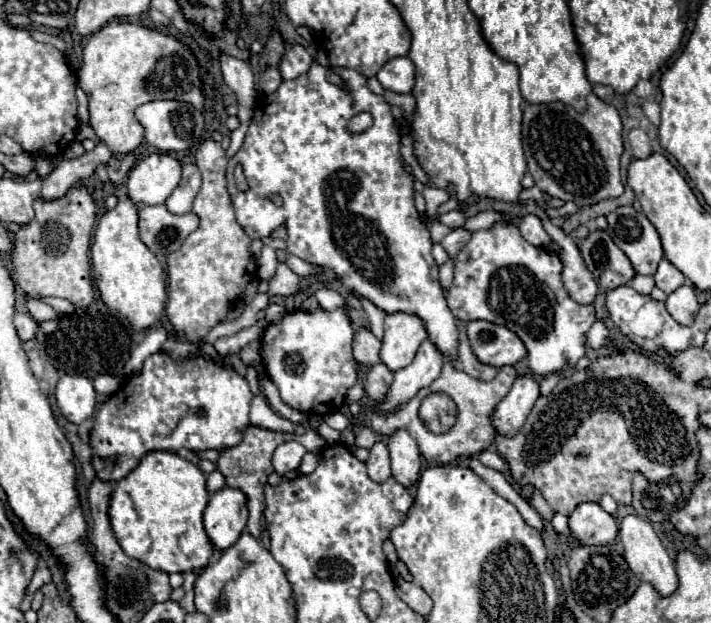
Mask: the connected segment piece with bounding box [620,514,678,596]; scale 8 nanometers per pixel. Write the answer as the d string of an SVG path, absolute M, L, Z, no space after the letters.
M636 514L626 516L620 522L620 540L624 544L624 558L630 566L630 570L636 574L636 578L640 578L642 582L650 582L660 596L670 596L676 592L678 574L676 574L674 562L668 556L666 548L662 546L662 540L658 538L658 534L654 532L654 528L650 526L650 522L646 518L636 516Z

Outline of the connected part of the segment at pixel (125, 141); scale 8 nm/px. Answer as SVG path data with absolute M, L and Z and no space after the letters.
M120 20L108 22L84 46L78 84L88 94L90 126L114 154L130 154L144 142L144 128L134 116L138 106L152 100L180 100L204 112L206 104L200 64L182 40Z

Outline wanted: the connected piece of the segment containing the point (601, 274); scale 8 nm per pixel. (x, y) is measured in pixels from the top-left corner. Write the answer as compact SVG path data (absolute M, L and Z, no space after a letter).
M604 230L590 232L580 242L580 252L586 266L592 270L592 274L596 274L602 290L612 290L616 286L628 284L636 274L630 260Z

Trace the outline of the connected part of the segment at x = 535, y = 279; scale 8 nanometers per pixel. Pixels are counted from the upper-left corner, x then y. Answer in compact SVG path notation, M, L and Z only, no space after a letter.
M496 222L496 224L494 224L492 228L488 228L488 230L478 230L478 232L474 232L474 234L470 236L470 240L466 242L466 246L456 254L454 266L456 266L456 268L454 268L454 282L452 282L452 286L450 286L450 310L452 310L452 314L454 314L458 320L466 320L466 322L470 322L470 320L488 320L488 322L506 326L506 328L510 328L512 332L516 332L516 334L522 338L526 350L528 350L528 356L526 356L526 358L528 358L528 368L532 370L532 374L544 376L544 374L552 374L552 372L562 370L562 368L574 368L574 364L586 354L586 346L584 346L584 338L586 338L586 336L584 336L584 334L586 334L588 328L596 322L594 306L580 306L580 304L572 302L572 298L568 298L568 294L566 294L566 290L564 290L564 286L562 286L562 282L560 282L562 262L560 262L558 254L548 252L548 250L540 250L540 248L532 246L530 242L526 242L514 224Z

